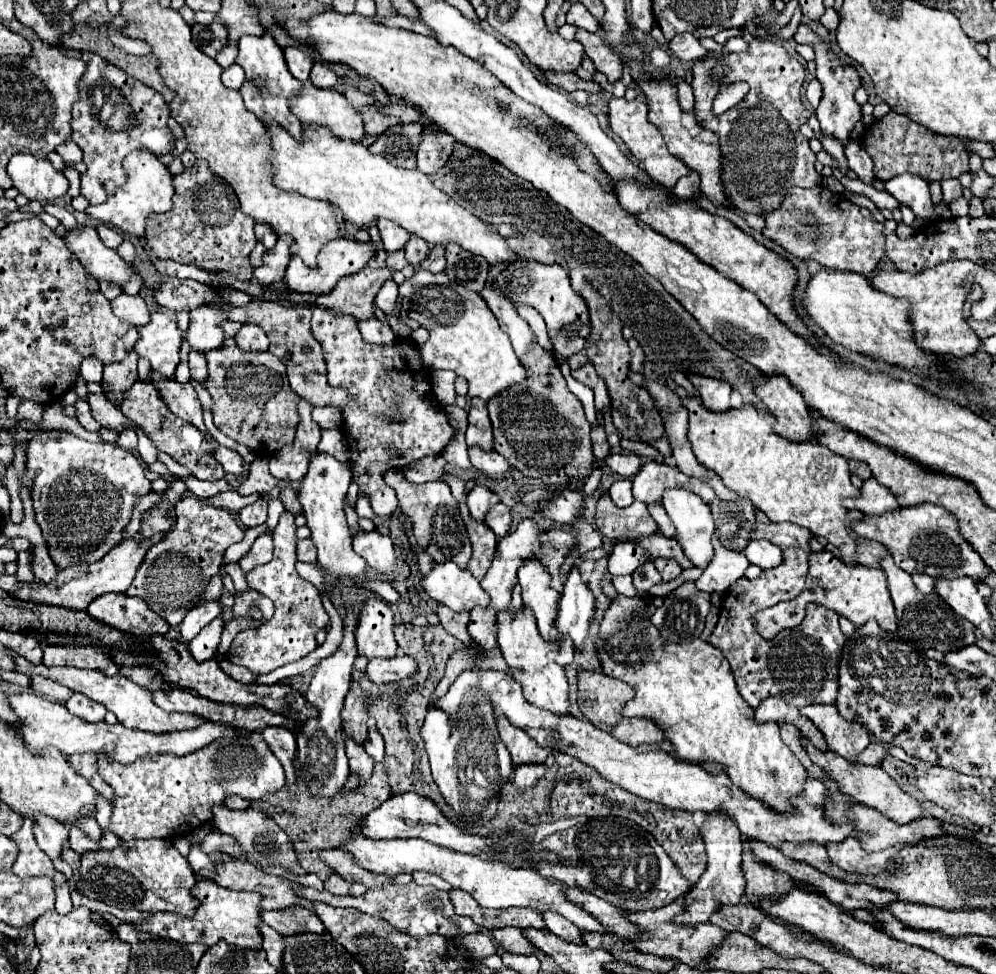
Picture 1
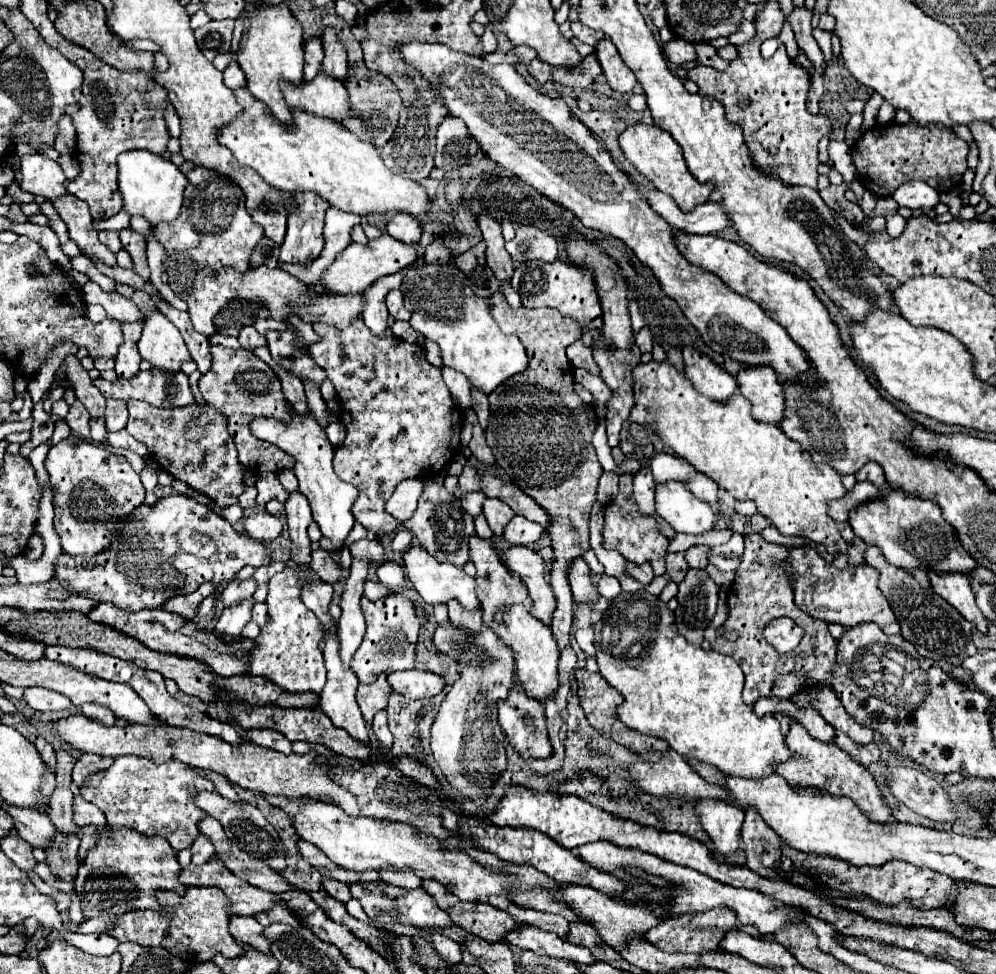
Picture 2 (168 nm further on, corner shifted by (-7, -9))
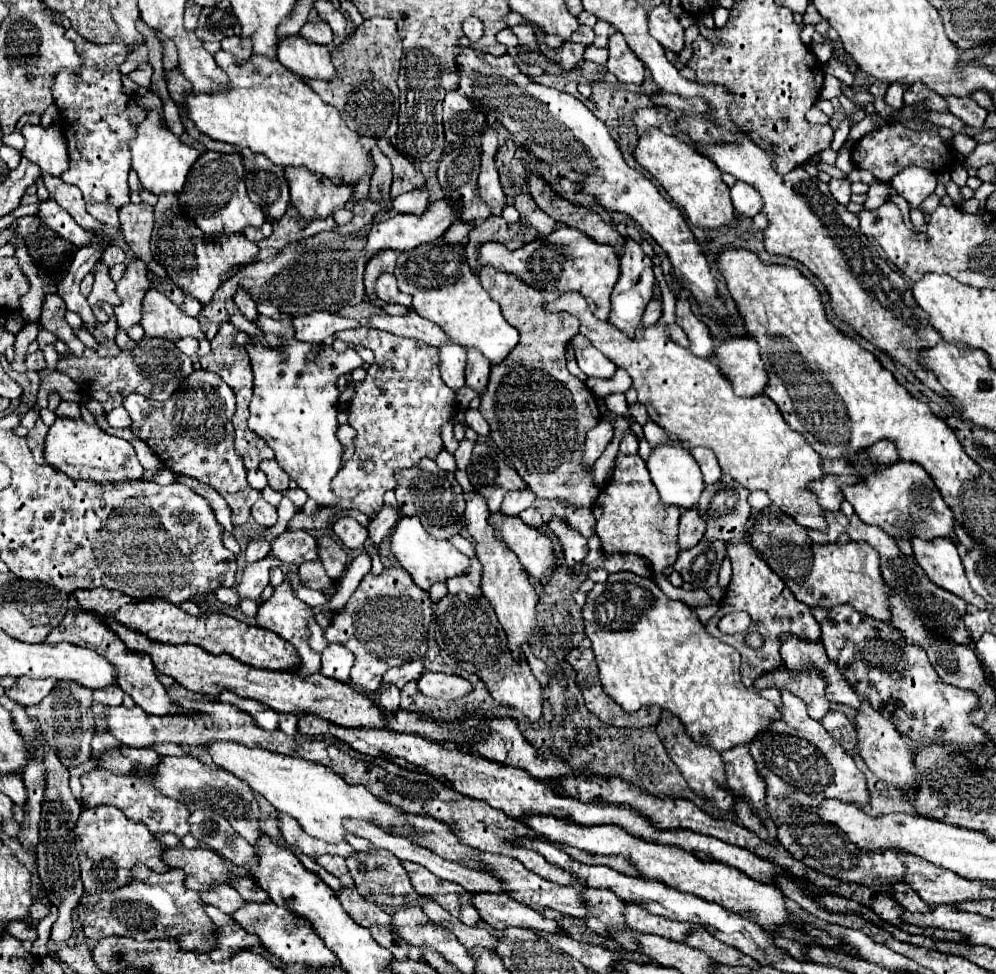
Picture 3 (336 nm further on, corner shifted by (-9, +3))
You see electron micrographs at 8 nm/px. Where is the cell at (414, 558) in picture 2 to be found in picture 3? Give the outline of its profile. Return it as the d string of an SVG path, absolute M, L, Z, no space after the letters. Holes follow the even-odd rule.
M401 518L395 532L391 534L391 552L411 574L413 582L419 588L429 590L435 582L447 582L453 576L465 574L471 566L471 560L465 554L461 554L449 540L435 540L433 536L429 536L417 520L419 518Z

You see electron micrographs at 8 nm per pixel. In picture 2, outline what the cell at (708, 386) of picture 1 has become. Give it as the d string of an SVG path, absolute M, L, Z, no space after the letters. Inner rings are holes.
M683 346L683 360L687 368L687 378L701 394L713 400L727 400L731 394L737 392L735 378L711 358L703 356L699 350Z

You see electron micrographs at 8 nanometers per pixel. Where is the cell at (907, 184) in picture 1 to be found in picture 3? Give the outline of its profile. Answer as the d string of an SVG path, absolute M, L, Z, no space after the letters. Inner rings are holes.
M909 166L901 170L891 182L891 186L897 190L899 196L903 196L911 204L911 216L913 216L913 225L919 228L924 224L924 214L919 210L923 200L935 192L937 178L933 172Z

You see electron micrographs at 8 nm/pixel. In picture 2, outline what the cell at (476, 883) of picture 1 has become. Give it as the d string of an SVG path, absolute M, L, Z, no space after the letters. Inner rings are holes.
M263 794L263 798L281 808L299 838L315 844L327 858L331 858L337 866L345 870L355 872L367 872L367 870L393 870L393 872L413 872L421 880L431 878L439 884L447 886L447 890L459 900L475 902L481 896L505 896L511 898L507 892L511 876L495 874L488 868L483 868L474 862L466 853L459 850L447 850L441 846L441 842L417 830L415 826L407 824L391 824L391 822L379 822L369 818L355 818L349 816L345 810L341 810L337 804L327 800L313 800L309 796L303 798L287 798L287 796L269 796Z

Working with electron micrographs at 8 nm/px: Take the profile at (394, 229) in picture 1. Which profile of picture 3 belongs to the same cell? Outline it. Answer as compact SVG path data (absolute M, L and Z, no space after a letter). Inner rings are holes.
M411 190L405 192L401 196L397 196L393 200L393 212L397 214L413 214L413 216L421 216L423 210L427 210L427 190Z

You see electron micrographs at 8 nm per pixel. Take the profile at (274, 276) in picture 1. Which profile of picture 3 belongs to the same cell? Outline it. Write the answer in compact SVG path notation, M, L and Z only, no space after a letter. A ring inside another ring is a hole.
M285 168L285 178L291 188L291 206L303 222L313 222L315 216L331 216L345 206L353 192L349 186L335 186L329 178L305 168Z

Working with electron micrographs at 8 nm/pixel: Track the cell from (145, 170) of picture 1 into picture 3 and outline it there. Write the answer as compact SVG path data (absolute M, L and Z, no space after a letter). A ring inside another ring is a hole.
M149 112L141 128L137 128L137 136L129 142L131 150L131 168L137 172L141 186L153 194L167 194L167 192L181 192L189 168L199 158L199 152L185 146L169 128L161 126L163 116L159 112Z

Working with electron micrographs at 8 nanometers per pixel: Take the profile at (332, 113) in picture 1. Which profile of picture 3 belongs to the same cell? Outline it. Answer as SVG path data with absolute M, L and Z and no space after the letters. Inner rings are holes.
M287 36L279 50L277 60L293 74L307 80L333 80L337 70L331 64L331 52L327 46L317 46L301 36Z

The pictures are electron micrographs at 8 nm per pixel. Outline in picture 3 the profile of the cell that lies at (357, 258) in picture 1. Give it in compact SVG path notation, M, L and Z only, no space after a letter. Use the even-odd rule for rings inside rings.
M447 198L445 200L439 200L435 204L429 204L421 218L419 216L413 216L413 214L393 214L389 220L383 220L383 222L373 224L373 228L369 232L369 240L365 244L365 258L369 260L369 258L373 258L375 254L379 254L383 250L409 252L409 250L415 250L421 244L435 242L451 226L451 222L453 222L455 216L457 216L457 206L449 204Z

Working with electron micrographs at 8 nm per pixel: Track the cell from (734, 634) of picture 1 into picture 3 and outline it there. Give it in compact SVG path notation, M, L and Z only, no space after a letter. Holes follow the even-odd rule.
M749 542L745 544L737 544L737 546L731 546L727 550L727 556L733 564L733 578L731 578L731 584L725 592L725 598L721 600L721 608L717 610L717 614L707 622L707 632L711 636L717 636L719 640L735 646L741 654L741 680L747 688L753 686L753 682L761 676L761 674L767 674L767 672L773 672L781 666L781 654L779 654L779 644L781 644L781 636L785 634L791 634L791 636L797 636L801 640L807 640L807 642L821 642L821 626L819 622L813 618L811 614L811 608L797 602L793 598L793 592L785 586L785 582L769 568L769 564L765 564L765 560L761 558L761 554L757 554L757 550L753 550L749 546ZM737 610L745 610L749 616L751 616L751 626L747 630L749 632L757 632L761 634L763 638L763 646L761 648L751 648L747 642L745 642L745 636L747 634L733 634L733 636L727 636L727 634L721 634L719 628L717 628L717 622L729 614L729 612L737 612Z

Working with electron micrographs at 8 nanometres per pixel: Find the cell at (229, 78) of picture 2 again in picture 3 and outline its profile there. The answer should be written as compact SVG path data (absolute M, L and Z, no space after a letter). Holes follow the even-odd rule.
M229 36L229 38L225 38L221 44L223 44L223 50L225 50L225 52L229 52L229 54L235 56L235 62L237 62L237 64L241 64L241 62L245 62L245 60L251 58L251 42L245 40L245 38Z

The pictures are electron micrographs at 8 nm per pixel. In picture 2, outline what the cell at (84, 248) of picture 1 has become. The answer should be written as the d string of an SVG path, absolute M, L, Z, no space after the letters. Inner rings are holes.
M67 194L63 198L55 198L53 206L55 206L57 214L61 216L61 220L67 224L71 240L81 250L85 250L87 254L95 254L101 262L105 262L109 266L117 264L115 254L107 246L103 246L97 238L97 230L93 226L93 218L89 214L87 202L79 200L77 196Z

